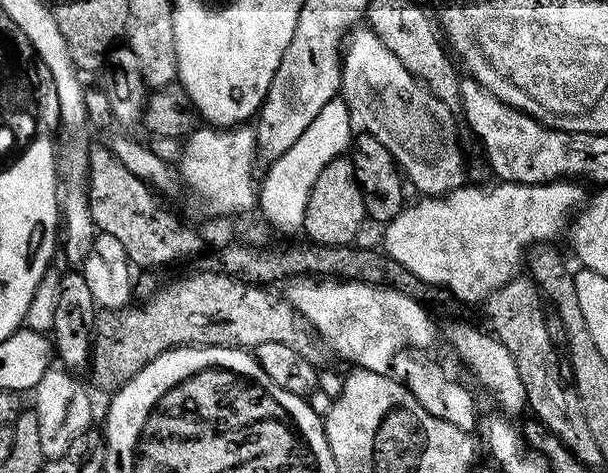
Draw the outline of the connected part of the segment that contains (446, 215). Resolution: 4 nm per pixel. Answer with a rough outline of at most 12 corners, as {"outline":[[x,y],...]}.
{"outline":[[577,181],[469,186],[384,228],[403,269],[481,305],[570,226]]}

